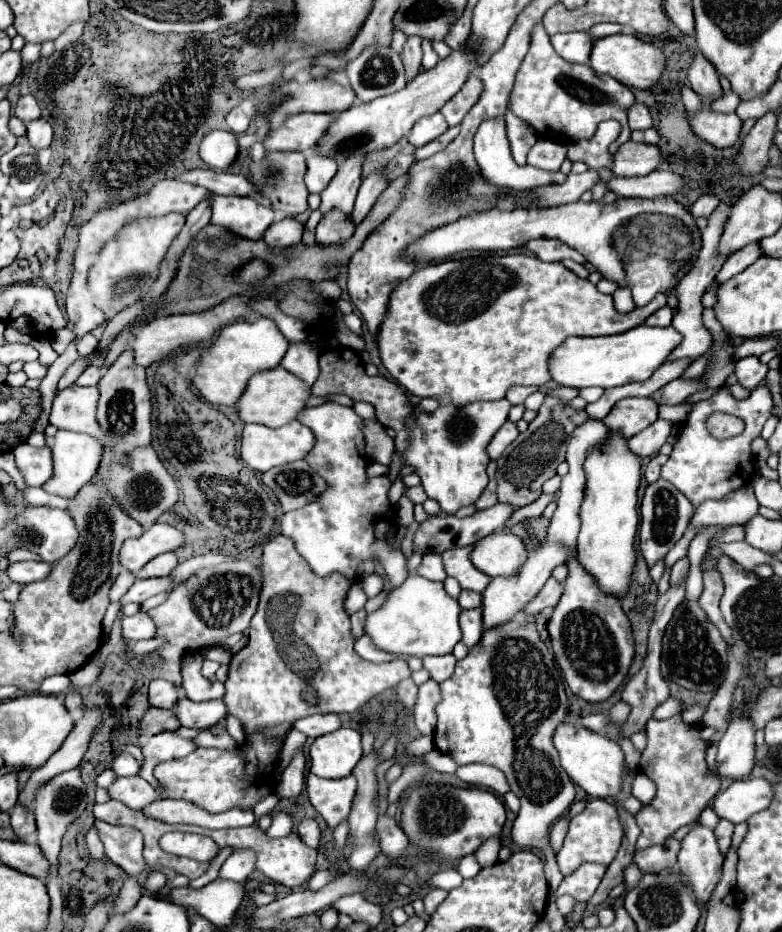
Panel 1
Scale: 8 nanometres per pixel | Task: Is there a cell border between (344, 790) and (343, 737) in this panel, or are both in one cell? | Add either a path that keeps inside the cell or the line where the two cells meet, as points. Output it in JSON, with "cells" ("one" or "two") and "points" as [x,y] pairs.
{"cells":"two","points":[[310,773],[316,774],[316,776],[321,776],[322,778],[329,779],[347,778],[348,776],[353,775]]}

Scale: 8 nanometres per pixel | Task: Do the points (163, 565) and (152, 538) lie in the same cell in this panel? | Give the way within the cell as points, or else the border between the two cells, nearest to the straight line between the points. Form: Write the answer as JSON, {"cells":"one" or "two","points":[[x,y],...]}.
{"cells":"two","points":[[136,573],[139,572],[144,566],[146,566],[146,564],[148,564],[150,560],[156,559],[156,556],[164,555],[166,552],[174,553]]}

